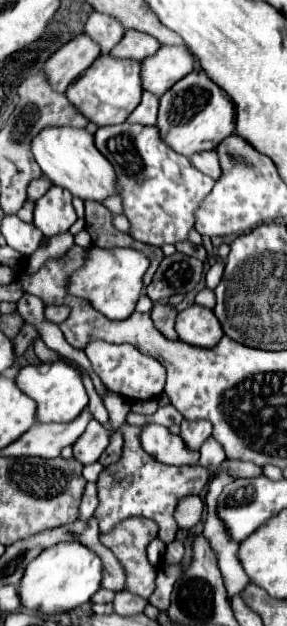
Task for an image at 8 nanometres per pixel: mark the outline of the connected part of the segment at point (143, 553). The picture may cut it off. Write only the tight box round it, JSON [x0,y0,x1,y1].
[101,518,157,598]

